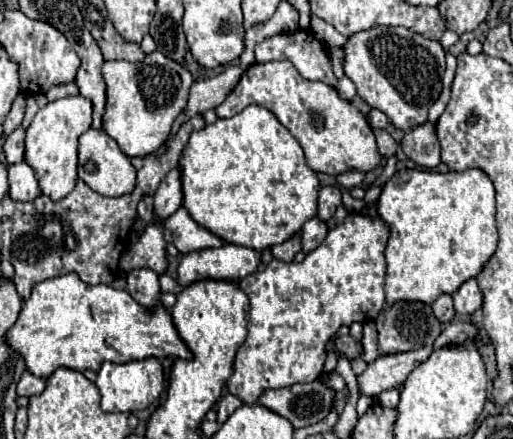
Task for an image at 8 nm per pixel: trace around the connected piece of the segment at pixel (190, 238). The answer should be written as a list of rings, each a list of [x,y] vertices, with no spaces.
[[[180,207],[164,221],[164,237],[168,243],[174,243],[182,255],[190,251],[226,245],[220,237],[210,233],[206,227],[198,225],[184,207]]]

